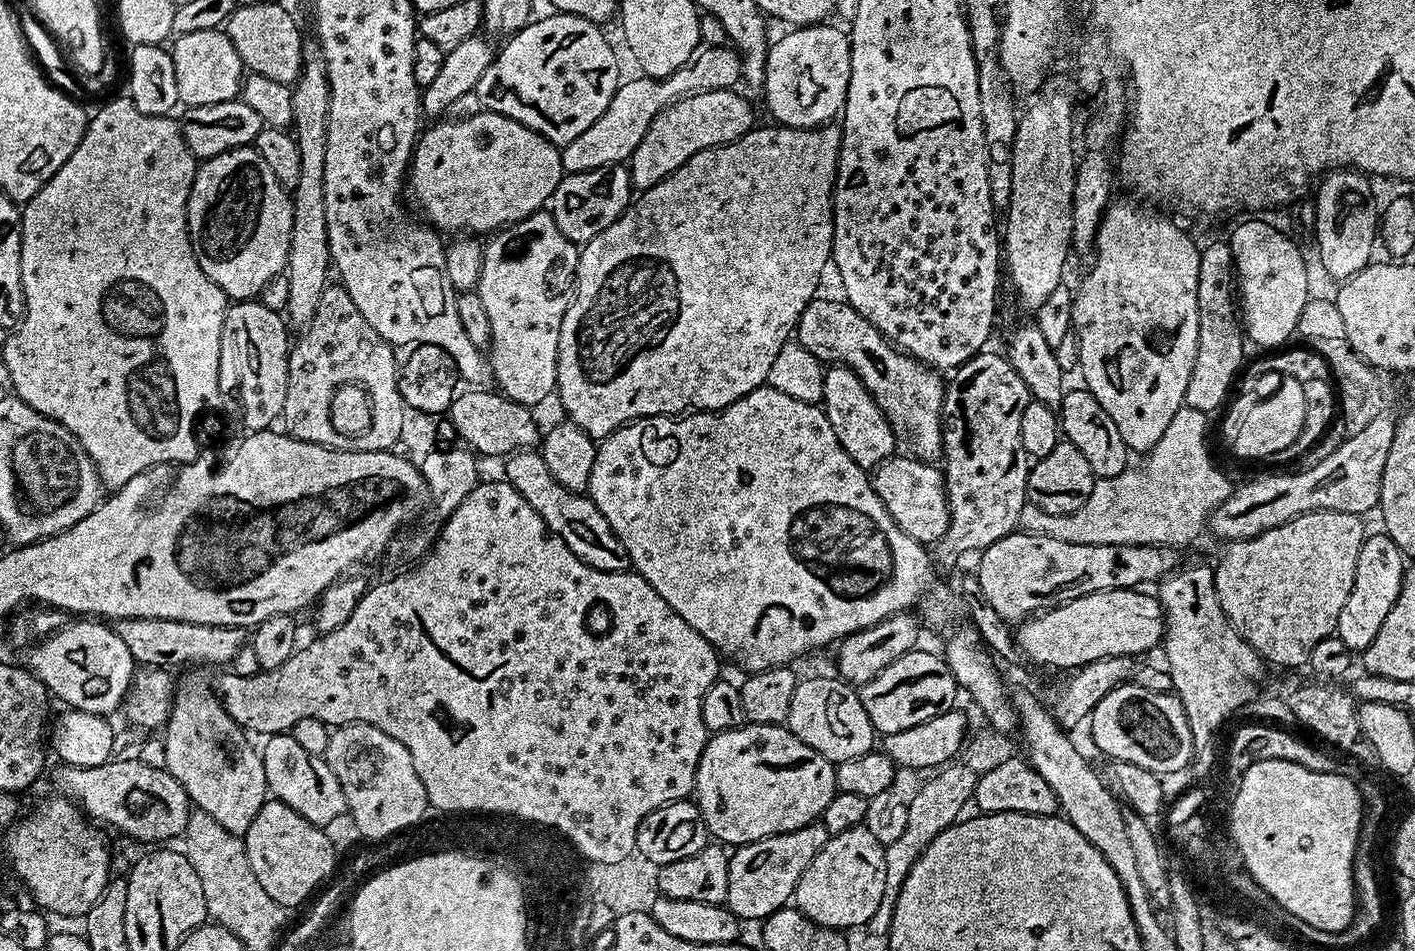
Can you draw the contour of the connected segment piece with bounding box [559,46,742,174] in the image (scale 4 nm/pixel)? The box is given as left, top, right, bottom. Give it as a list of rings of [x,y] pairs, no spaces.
[[[708,46],[699,54],[673,71],[672,76],[652,79],[643,74],[637,80],[625,79],[617,88],[610,106],[574,142],[563,145],[560,155],[560,168],[565,173],[589,172],[607,164],[624,164],[631,157],[634,149],[642,142],[650,122],[664,108],[696,92],[709,92],[723,88],[735,89],[741,83],[740,53],[731,46]]]

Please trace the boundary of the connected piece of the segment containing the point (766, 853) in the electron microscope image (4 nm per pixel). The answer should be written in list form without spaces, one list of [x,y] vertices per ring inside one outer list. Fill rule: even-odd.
[[[813,822],[792,832],[781,832],[779,836],[767,836],[750,844],[739,845],[728,862],[730,886],[726,907],[744,922],[762,922],[770,913],[785,907],[793,899],[806,866],[810,866],[816,852],[826,846],[828,837],[823,822]]]

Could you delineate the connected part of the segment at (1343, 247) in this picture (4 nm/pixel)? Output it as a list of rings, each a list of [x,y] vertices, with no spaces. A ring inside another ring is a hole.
[[[1338,168],[1329,171],[1320,182],[1314,202],[1316,248],[1325,274],[1335,282],[1343,282],[1374,260],[1372,247],[1378,244],[1378,208],[1376,212],[1372,205],[1373,181],[1354,168]]]

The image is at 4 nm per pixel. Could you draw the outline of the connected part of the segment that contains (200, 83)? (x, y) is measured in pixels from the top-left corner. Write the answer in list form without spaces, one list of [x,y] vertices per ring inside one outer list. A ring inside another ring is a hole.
[[[211,28],[194,30],[194,34],[176,36],[171,41],[170,51],[174,62],[174,74],[178,74],[181,105],[197,108],[203,104],[234,100],[241,95],[246,69],[238,58],[238,50],[234,50],[227,31]]]

